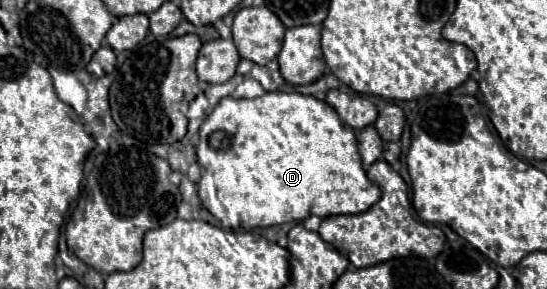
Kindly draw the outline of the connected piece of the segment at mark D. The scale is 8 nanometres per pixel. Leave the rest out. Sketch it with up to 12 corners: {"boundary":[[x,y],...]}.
{"boundary":[[222,98],[200,201],[224,228],[360,214],[382,196],[326,102]]}

